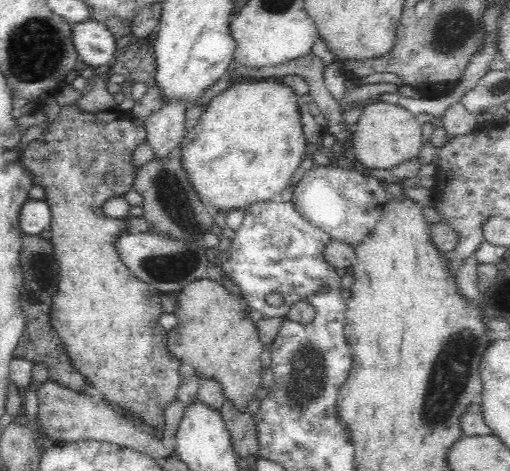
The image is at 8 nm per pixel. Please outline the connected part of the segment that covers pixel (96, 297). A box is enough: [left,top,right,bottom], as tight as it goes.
[19,104,182,430]

